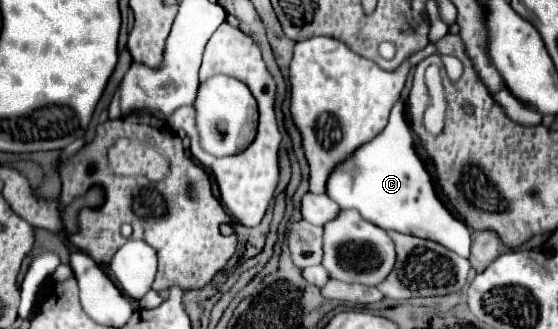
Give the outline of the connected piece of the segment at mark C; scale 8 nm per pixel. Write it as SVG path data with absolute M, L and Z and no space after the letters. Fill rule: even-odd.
M403 101L395 103L389 125L373 141L361 145L349 161L341 161L341 165L333 169L325 193L341 209L357 209L361 217L381 229L431 239L461 257L469 257L471 233L467 225L455 219L437 199L431 177L415 153L413 133L405 117Z

